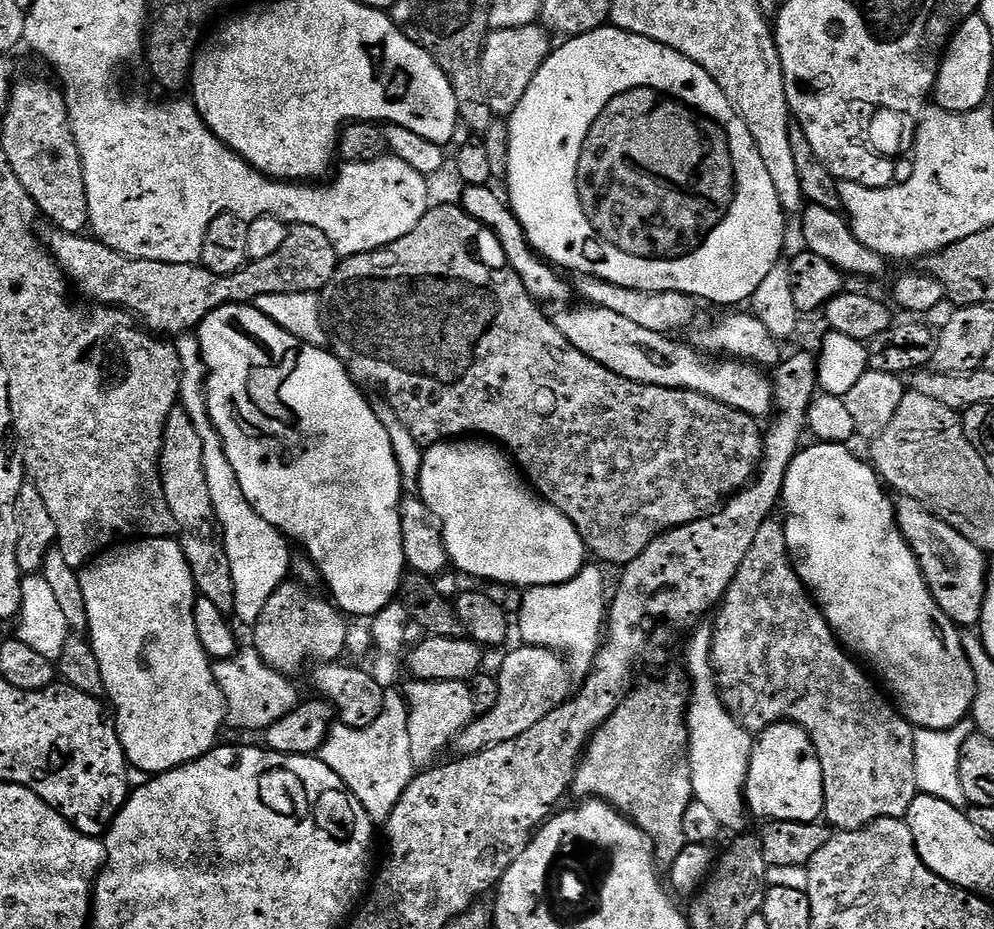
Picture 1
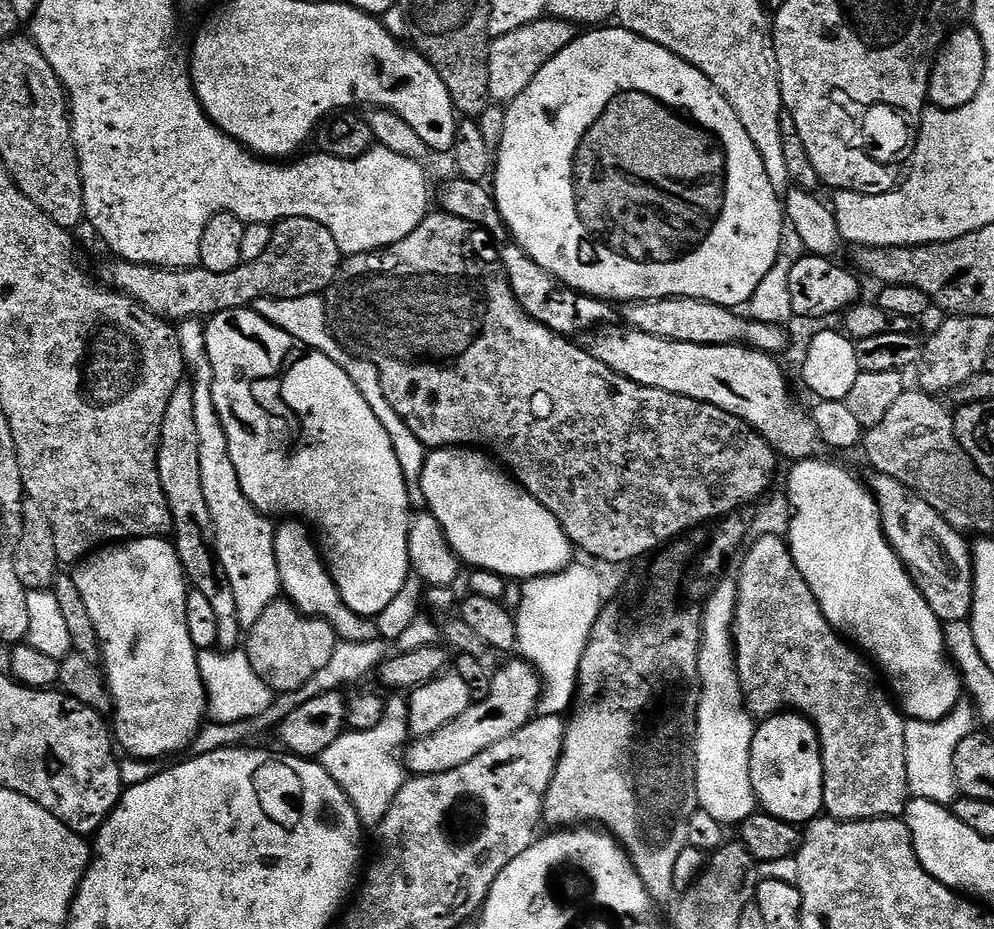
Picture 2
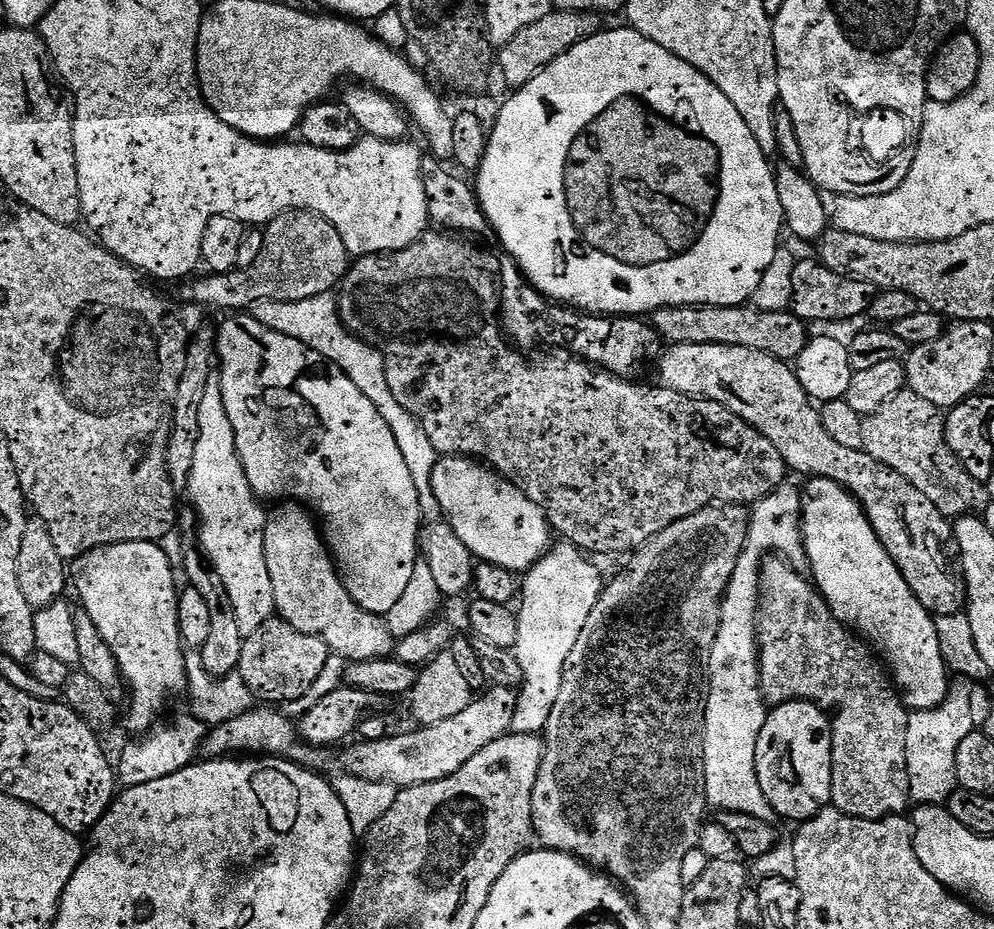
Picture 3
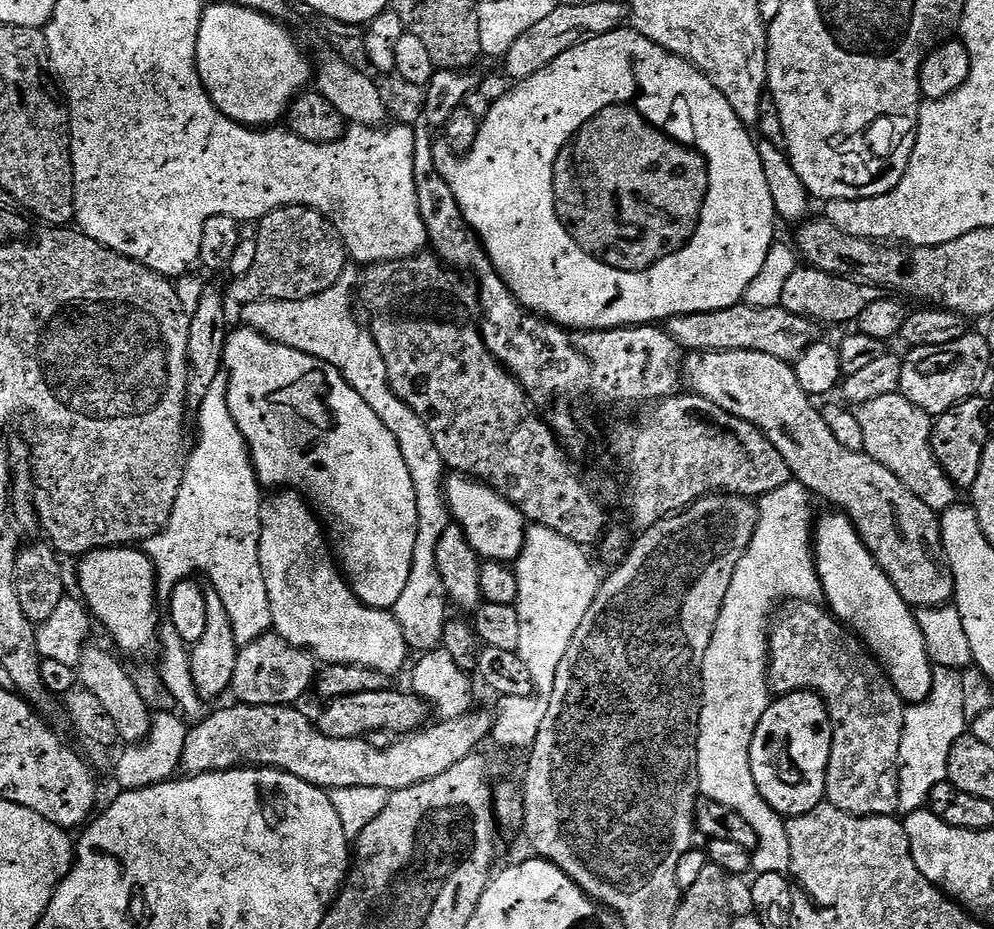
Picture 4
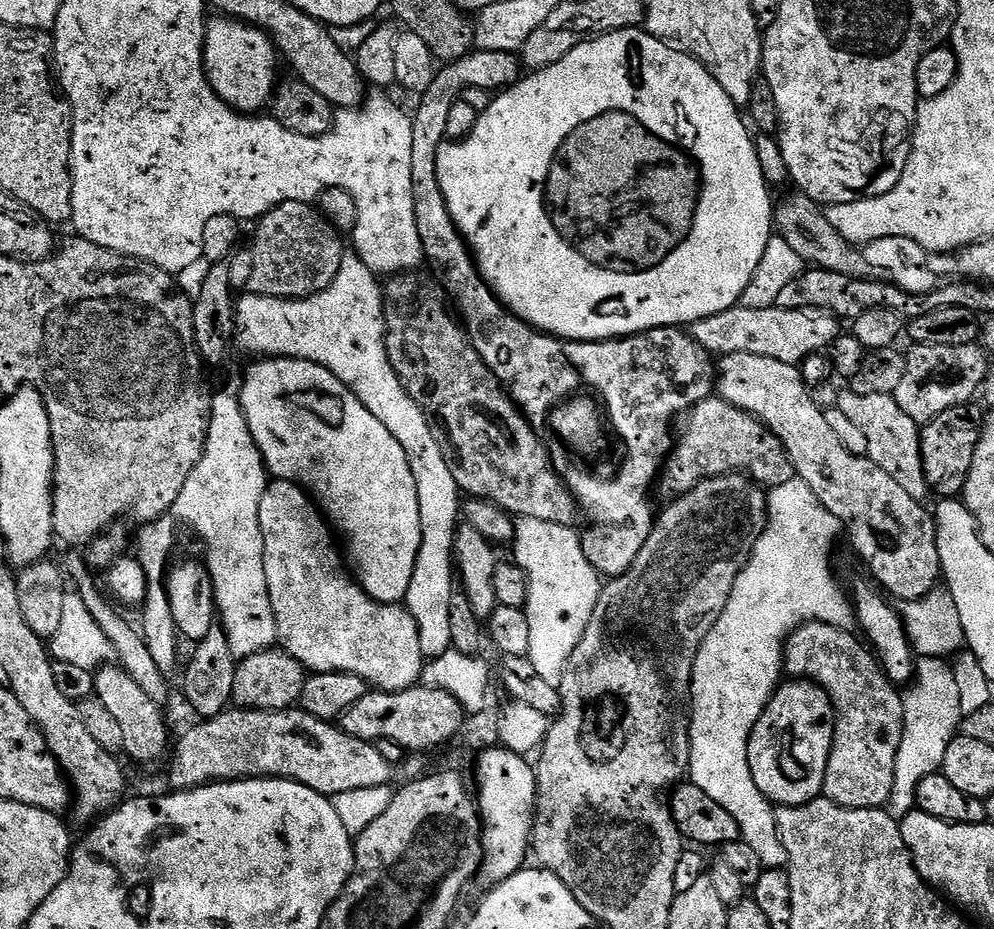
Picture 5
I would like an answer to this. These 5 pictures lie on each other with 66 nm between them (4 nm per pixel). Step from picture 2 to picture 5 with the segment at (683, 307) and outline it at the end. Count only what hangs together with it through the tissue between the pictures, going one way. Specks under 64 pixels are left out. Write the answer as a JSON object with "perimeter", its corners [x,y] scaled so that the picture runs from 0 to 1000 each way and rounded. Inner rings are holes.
{"perimeter":[[[741,329],[734,334],[726,334],[726,338],[706,342],[695,350],[694,361],[705,370],[712,379],[727,385],[734,381],[763,381],[767,385],[779,385],[783,390],[806,393],[811,385],[828,380],[836,376],[837,370],[847,361],[845,353],[846,346],[838,336],[833,336],[829,332],[804,332],[795,334],[778,329],[767,334],[755,334],[747,329]]]}

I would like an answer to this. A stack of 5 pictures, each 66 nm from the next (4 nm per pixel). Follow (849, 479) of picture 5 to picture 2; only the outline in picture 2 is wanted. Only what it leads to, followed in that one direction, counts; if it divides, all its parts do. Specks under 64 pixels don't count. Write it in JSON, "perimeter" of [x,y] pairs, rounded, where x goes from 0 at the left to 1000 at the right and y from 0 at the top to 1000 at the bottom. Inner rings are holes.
{"perimeter":[[[639,355],[628,357],[608,357],[605,362],[598,363],[596,370],[594,369],[596,383],[602,385],[602,390],[606,390],[614,398],[621,400],[623,405],[634,407],[646,416],[670,420],[674,424],[698,428],[702,433],[711,433],[746,450],[771,477],[776,478],[788,494],[790,491],[793,497],[816,495],[826,490],[829,477],[823,467],[823,459],[812,442],[809,445],[796,431],[797,422],[793,419],[793,409],[785,397],[786,389],[782,384],[773,383],[770,379],[746,370],[710,372],[658,364],[654,360]],[[878,507],[876,511],[877,513],[872,513],[871,520],[885,550],[885,565],[889,567],[895,588],[901,593],[903,601],[918,620],[918,625],[924,631],[928,644],[932,644],[936,657],[940,657],[940,661],[950,672],[974,667],[978,661],[978,591],[975,582],[970,582],[973,581],[971,574],[956,566],[956,562],[952,562],[952,558],[944,553],[940,545],[936,545],[924,531],[915,527],[907,519],[903,519],[903,515],[895,515],[883,507]]]}

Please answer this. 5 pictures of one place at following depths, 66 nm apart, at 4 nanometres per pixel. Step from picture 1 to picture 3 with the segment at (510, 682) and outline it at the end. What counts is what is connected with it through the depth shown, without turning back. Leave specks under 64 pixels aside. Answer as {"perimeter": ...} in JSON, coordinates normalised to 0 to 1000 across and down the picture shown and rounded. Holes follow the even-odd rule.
{"perimeter":[[[492,740],[486,747],[480,748],[465,764],[465,769],[457,769],[457,773],[448,773],[440,779],[429,779],[415,783],[415,788],[406,788],[403,792],[390,790],[385,797],[359,799],[346,814],[346,822],[351,832],[364,839],[375,840],[376,843],[390,843],[398,848],[415,848],[429,842],[441,842],[441,837],[453,837],[457,829],[465,829],[481,807],[489,807],[493,799],[512,791],[515,788],[515,774],[519,763],[520,746],[514,741]]]}

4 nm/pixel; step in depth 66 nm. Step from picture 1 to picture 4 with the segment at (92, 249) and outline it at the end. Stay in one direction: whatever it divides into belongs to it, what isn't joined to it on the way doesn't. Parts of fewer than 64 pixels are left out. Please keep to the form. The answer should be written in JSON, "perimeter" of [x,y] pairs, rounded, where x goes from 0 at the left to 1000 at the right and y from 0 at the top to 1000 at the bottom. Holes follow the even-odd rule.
{"perimeter":[[[293,220],[268,230],[256,251],[260,278],[252,286],[252,295],[238,297],[227,310],[234,328],[253,329],[256,325],[307,323],[332,312],[351,287],[352,277],[338,242],[318,224]]]}

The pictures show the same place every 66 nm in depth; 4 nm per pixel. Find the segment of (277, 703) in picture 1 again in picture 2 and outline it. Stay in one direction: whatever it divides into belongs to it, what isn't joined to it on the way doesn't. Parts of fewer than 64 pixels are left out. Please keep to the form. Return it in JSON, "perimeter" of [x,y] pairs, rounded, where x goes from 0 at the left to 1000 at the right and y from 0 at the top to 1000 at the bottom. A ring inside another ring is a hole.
{"perimeter":[[[241,698],[224,702],[202,699],[198,706],[200,723],[207,738],[209,771],[212,776],[214,774],[219,779],[237,779],[254,773],[261,774],[271,764],[276,746],[256,723],[248,701]]]}

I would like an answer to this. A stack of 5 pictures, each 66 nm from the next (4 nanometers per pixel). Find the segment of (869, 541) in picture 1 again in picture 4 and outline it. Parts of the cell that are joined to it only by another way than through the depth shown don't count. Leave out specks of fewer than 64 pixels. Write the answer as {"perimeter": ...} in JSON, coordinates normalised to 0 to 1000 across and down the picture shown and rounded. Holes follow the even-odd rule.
{"perimeter":[[[844,549],[834,552],[819,564],[821,616],[825,619],[828,643],[833,644],[832,653],[885,712],[885,718],[910,759],[926,757],[937,745],[940,716],[934,706],[928,674],[922,668],[922,659],[899,635],[899,626],[895,626],[879,596],[875,596],[857,559]]]}

